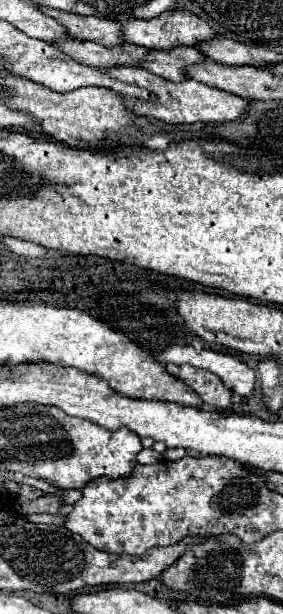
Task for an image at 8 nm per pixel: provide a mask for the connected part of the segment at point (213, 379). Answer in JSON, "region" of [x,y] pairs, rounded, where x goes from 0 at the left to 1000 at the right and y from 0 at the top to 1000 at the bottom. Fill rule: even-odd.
{"region":[[[587,594],[587,604],[608,614],[622,614],[629,621],[643,621],[693,643],[707,643],[714,656],[728,656],[770,669],[813,666],[820,637],[763,611],[742,611],[735,604],[686,601],[664,594]]]}

